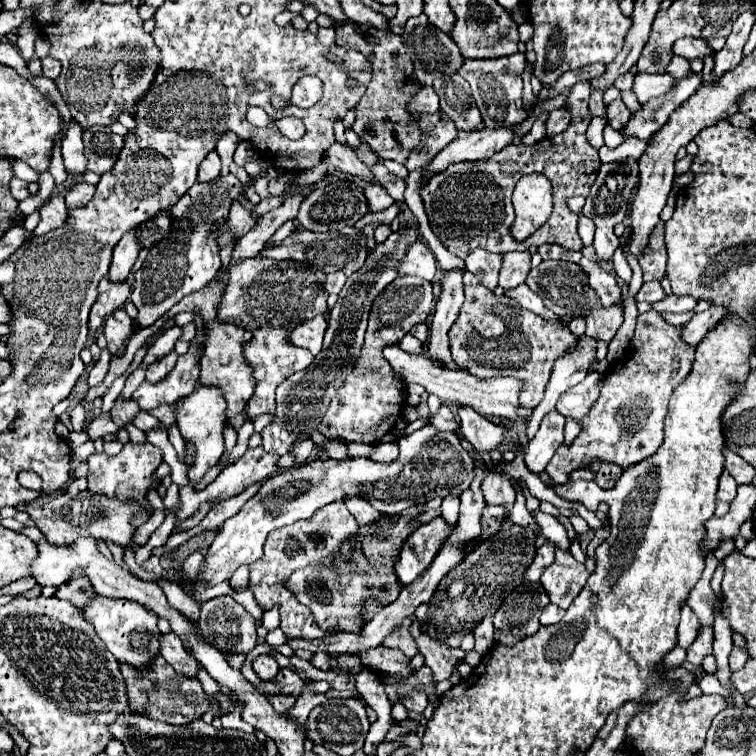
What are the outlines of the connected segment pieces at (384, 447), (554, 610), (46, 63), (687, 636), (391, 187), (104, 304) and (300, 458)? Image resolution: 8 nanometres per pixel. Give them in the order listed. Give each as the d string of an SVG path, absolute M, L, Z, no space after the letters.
M380 443L370 453L370 459L372 461L380 461L380 463L390 463L396 457L398 457L398 445L396 443Z
M548 605L542 615L540 615L540 625L556 625L560 619L564 617L564 609L556 607L556 605Z
M52 57L42 59L42 75L48 79L56 79L60 75L60 61L56 61Z
M684 603L682 617L680 617L680 623L678 623L678 645L682 649L688 649L698 633L700 633L700 621L696 619L696 615L688 607L688 603Z
M378 163L378 165L370 167L370 169L372 169L372 173L376 175L378 183L388 191L388 195L390 195L396 203L404 203L404 189L406 189L406 181L400 179L400 177L396 177L396 175L392 175L392 173L382 165L382 163Z
M104 277L98 285L98 299L90 311L90 333L98 331L104 323L106 315L110 315L114 309L120 309L128 301L128 297L130 297L128 281L112 283L108 277Z
M310 438L302 440L300 443L299 440L296 441L293 448L296 464L302 465L306 463L305 461L308 460L312 453L312 449L315 447L316 445L314 445L314 442Z

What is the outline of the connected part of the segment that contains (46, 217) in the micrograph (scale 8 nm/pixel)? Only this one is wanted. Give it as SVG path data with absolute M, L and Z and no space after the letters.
M60 195L50 197L40 209L40 223L34 229L34 235L46 235L48 231L62 227L66 217L68 217L68 209L66 209L64 197L60 197Z

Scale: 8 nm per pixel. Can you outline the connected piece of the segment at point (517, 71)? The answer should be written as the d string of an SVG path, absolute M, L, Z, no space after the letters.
M514 53L502 59L464 59L460 67L460 75L470 83L472 97L478 105L482 121L506 121L506 125L518 125L528 115L522 105L522 71L526 65L526 57L522 53Z

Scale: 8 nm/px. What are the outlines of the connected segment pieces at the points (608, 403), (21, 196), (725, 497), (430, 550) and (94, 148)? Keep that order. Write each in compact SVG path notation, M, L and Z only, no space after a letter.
M656 311L638 315L628 351L620 361L616 361L618 365L612 365L604 373L600 397L580 421L580 435L570 445L562 443L556 455L550 459L546 471L554 483L566 483L572 471L590 465L592 459L616 463L626 469L628 465L656 453L664 437L668 399L672 391L688 377L694 359L694 347L688 347L682 341L680 331L682 327L668 325Z
M16 177L10 181L10 191L12 191L12 195L14 195L16 201L24 201L26 197L30 197L28 183L24 183L22 179L16 179Z
M724 471L720 475L720 485L716 495L716 515L724 515L724 511L728 511L730 501L736 497L736 489L738 489L738 483L732 479L728 471Z
M436 517L430 523L420 525L400 549L400 561L396 563L398 581L402 585L410 585L416 577L420 577L426 571L426 567L434 561L438 551L444 547L452 531L454 529L448 527L442 517Z
M94 125L92 129L84 131L84 155L88 159L88 171L104 175L108 173L114 163L116 155L124 147L124 137L114 135L110 127Z

